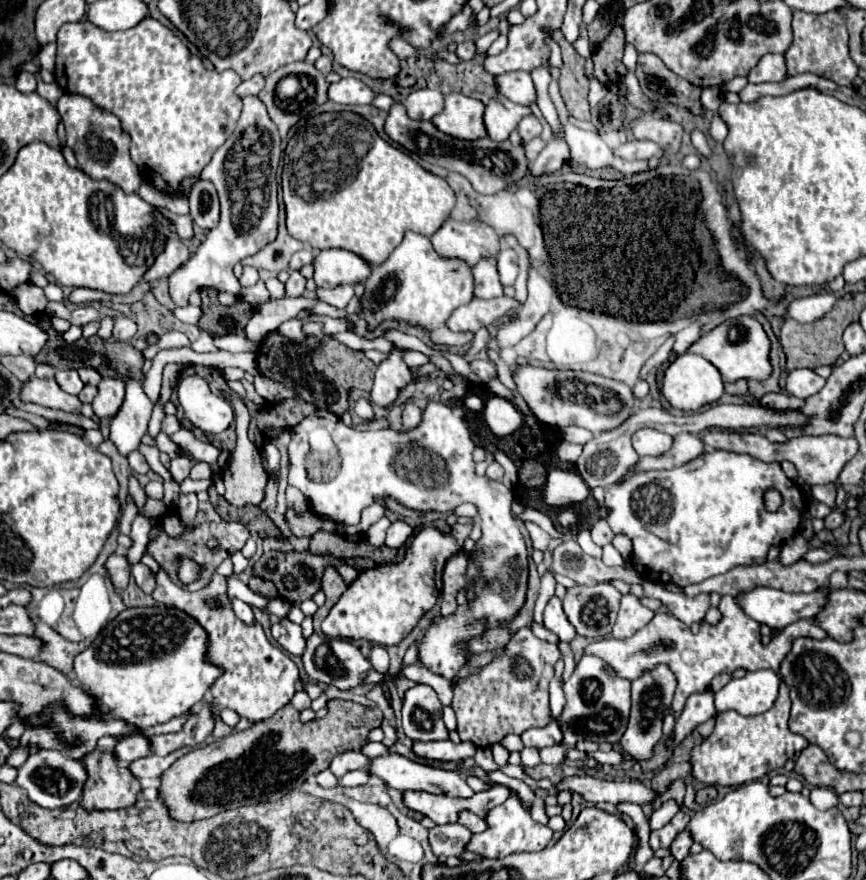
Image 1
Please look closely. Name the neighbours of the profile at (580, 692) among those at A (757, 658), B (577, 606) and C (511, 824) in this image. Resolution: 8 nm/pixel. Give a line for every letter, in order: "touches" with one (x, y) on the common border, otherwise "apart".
A: touches (608, 665)
B: apart
C: apart

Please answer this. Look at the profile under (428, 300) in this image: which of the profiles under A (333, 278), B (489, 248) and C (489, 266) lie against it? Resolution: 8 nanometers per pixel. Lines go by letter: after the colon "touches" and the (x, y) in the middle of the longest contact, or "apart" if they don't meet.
A: touches (369, 275)
B: touches (445, 257)
C: touches (473, 281)

